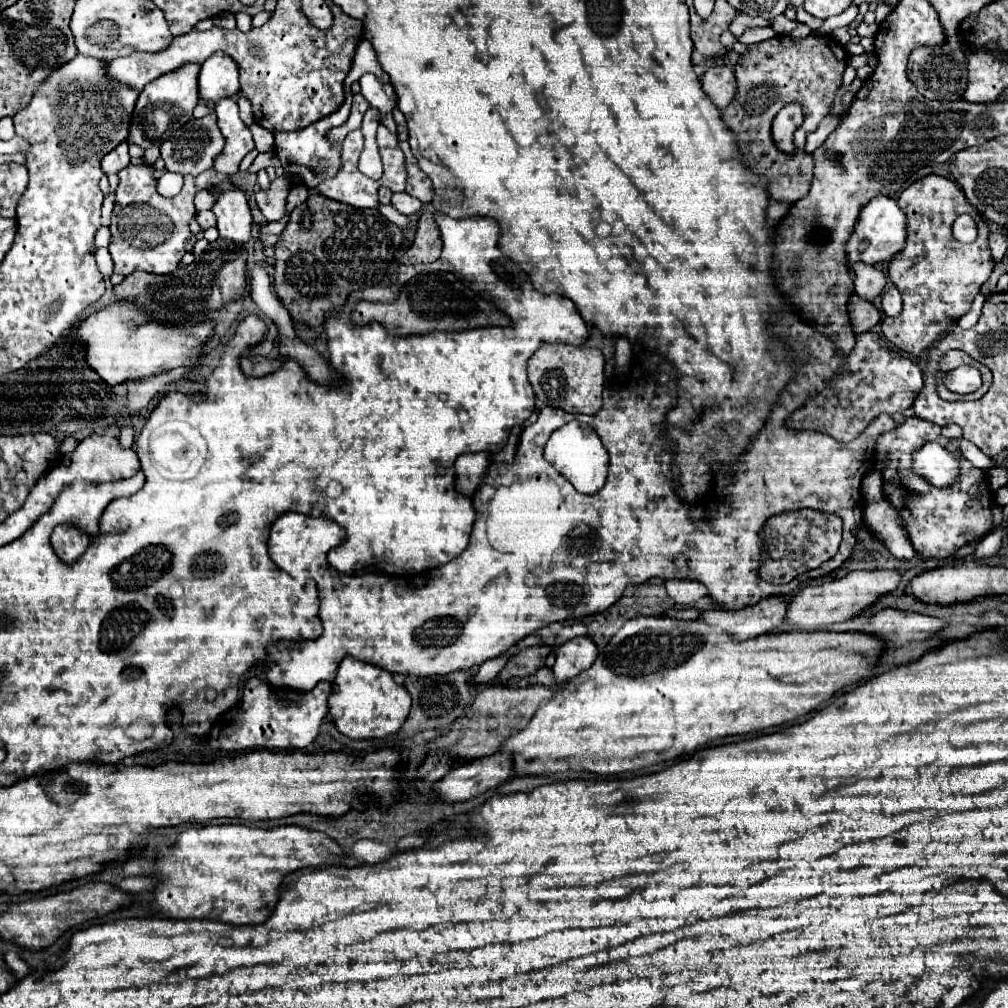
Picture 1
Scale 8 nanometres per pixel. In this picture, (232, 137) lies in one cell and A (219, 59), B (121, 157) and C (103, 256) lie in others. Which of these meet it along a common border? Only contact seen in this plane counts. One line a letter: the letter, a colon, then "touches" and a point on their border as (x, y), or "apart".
A: touches (224, 98)
B: apart
C: apart

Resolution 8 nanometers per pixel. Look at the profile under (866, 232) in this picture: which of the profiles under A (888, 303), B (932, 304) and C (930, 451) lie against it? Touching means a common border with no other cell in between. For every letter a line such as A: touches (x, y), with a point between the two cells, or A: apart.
A: apart
B: touches (906, 227)
C: apart

